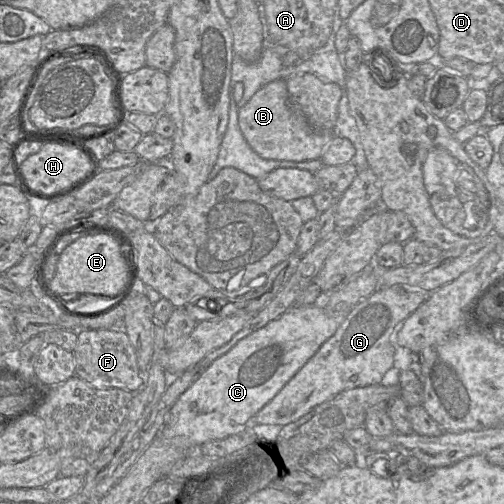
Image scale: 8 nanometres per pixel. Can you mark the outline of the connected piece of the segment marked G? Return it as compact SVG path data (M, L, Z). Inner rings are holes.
M379 288L359 302L335 334L256 414L253 422L285 426L344 390L380 384L394 363L395 334L399 326L426 300L426 293L419 289L400 293L398 288Z

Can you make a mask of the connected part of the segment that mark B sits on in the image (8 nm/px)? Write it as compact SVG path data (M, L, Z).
M277 79L258 90L240 108L238 122L250 147L268 160L303 162L320 159L333 138L333 133L316 131L305 116L292 106L284 79Z

